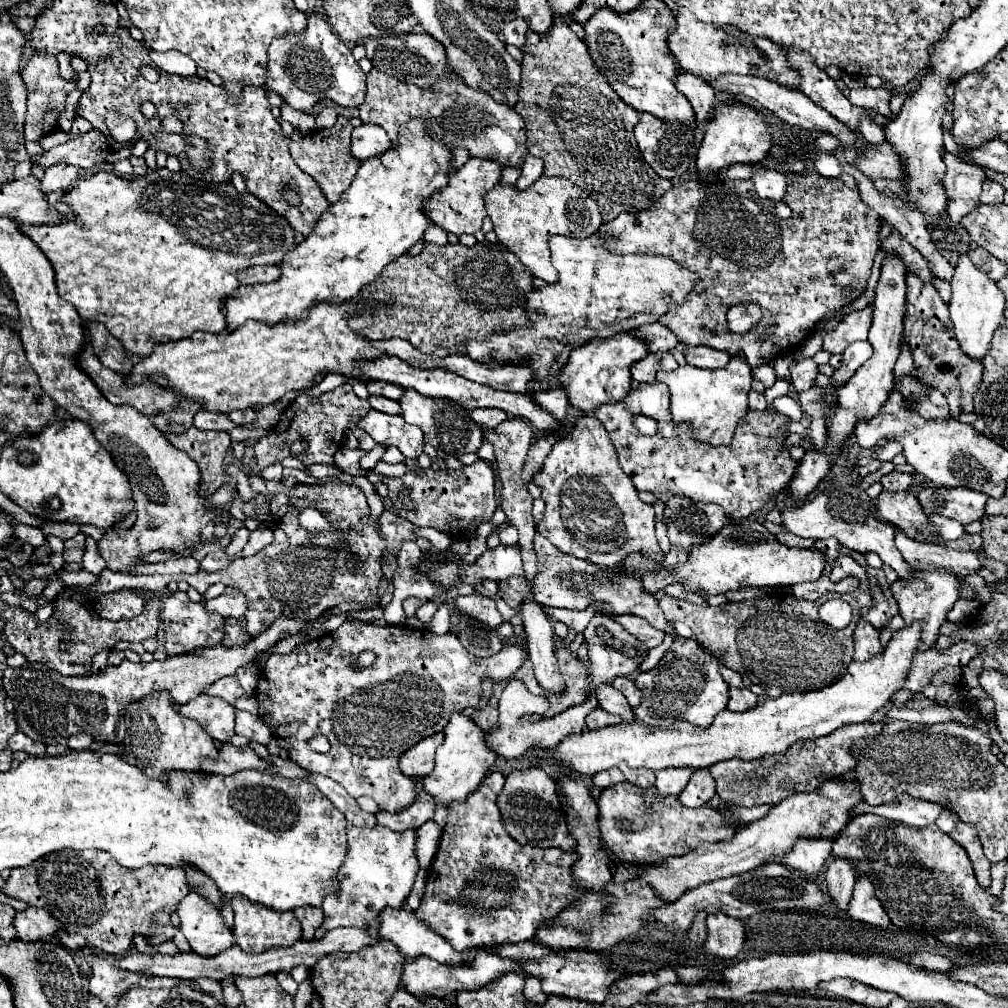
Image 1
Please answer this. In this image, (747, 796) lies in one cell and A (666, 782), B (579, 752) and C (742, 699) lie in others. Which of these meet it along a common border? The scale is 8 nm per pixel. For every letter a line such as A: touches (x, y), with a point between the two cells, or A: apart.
A: apart
B: touches (789, 747)
C: apart

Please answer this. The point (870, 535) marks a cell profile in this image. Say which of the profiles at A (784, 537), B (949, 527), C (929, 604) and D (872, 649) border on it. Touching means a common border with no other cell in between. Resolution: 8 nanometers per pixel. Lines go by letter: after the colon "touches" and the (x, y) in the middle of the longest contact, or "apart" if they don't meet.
A: touches (799, 535)
B: apart
C: touches (908, 578)
D: apart

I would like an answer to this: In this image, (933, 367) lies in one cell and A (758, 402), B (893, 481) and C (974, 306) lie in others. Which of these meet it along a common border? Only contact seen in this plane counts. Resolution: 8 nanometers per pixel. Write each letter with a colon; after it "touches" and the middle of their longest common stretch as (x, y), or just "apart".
A: apart
B: apart
C: touches (957, 339)

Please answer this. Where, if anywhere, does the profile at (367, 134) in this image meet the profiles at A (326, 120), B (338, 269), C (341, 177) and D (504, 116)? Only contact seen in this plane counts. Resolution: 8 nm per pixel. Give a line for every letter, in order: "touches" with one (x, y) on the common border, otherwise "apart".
A: apart
B: touches (378, 155)
C: touches (350, 148)
D: touches (383, 128)

